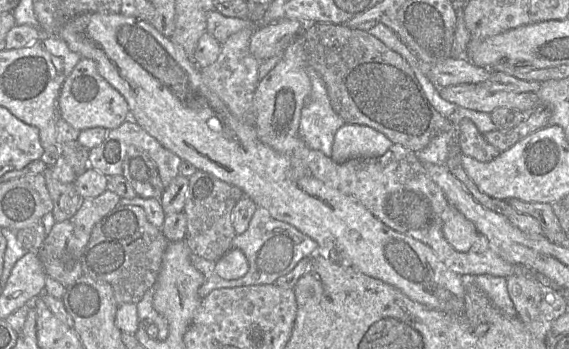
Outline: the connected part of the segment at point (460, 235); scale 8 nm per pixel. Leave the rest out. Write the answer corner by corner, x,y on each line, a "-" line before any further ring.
450,205
444,215
442,233
446,241
458,252
469,251
478,236
473,223

